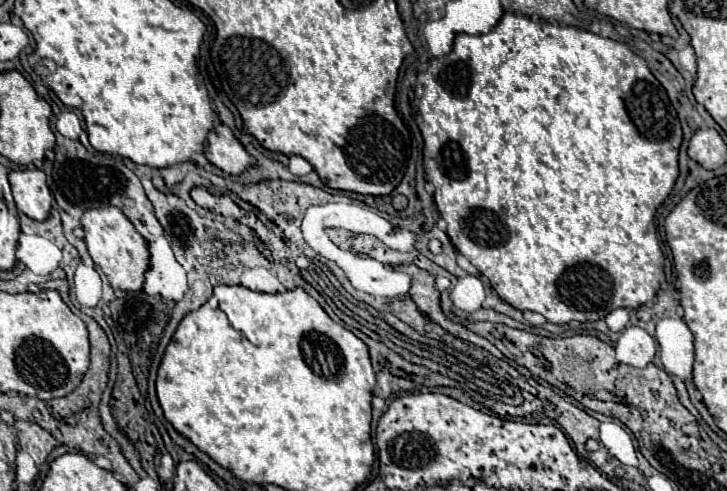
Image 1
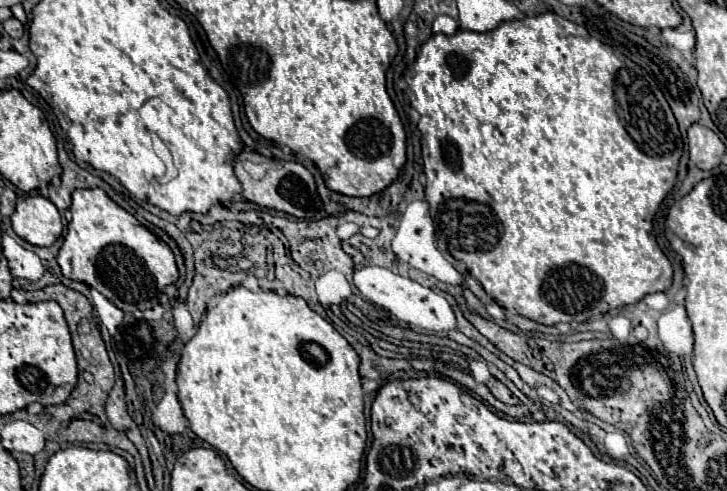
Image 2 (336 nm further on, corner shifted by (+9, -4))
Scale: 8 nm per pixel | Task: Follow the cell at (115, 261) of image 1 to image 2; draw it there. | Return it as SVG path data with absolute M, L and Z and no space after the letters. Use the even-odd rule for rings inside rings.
M101 188L75 190L69 210L73 220L57 256L63 276L97 288L123 312L153 308L163 288L177 280L171 248L117 206Z

